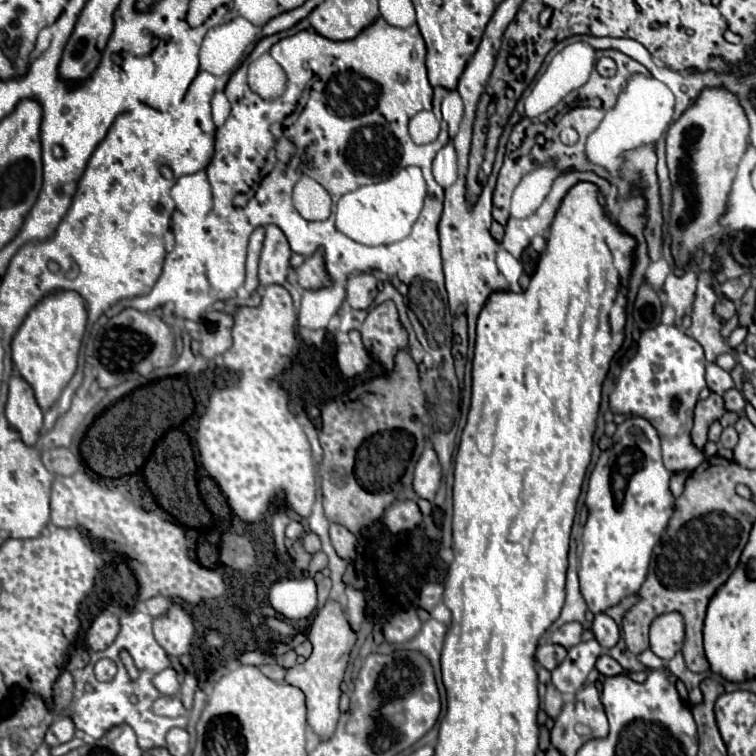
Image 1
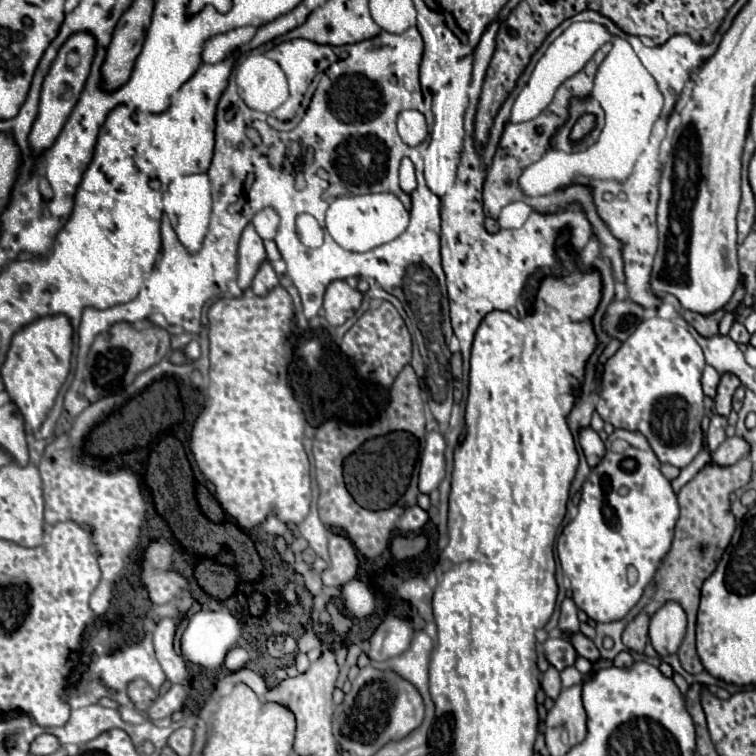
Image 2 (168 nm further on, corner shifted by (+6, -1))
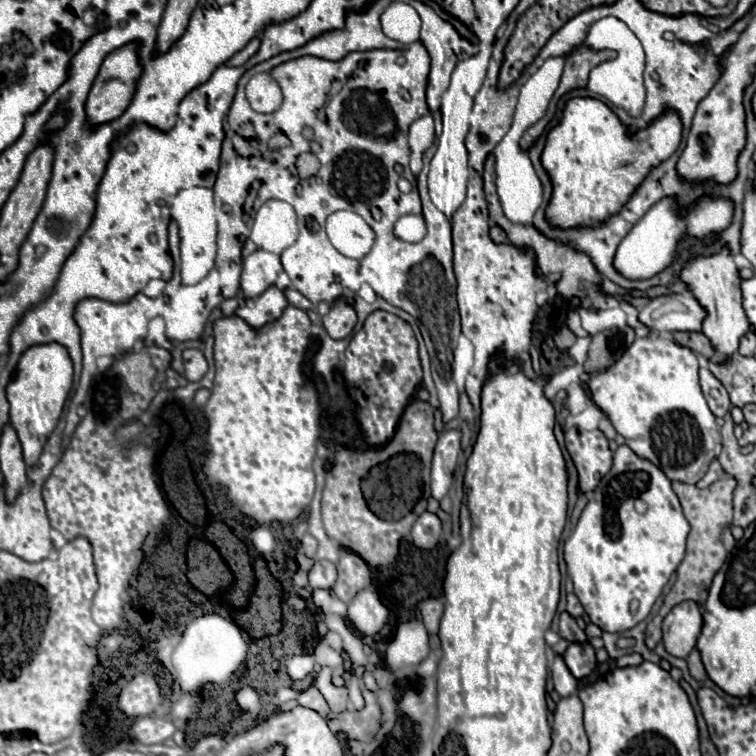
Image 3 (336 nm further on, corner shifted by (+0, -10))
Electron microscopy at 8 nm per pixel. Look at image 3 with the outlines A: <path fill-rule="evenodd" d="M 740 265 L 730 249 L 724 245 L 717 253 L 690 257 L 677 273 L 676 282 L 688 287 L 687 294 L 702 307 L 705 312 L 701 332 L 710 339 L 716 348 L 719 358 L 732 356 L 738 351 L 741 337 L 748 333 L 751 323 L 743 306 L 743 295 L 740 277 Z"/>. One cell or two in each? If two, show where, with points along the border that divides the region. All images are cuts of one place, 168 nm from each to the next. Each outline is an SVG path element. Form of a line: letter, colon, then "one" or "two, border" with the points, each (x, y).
A: one

